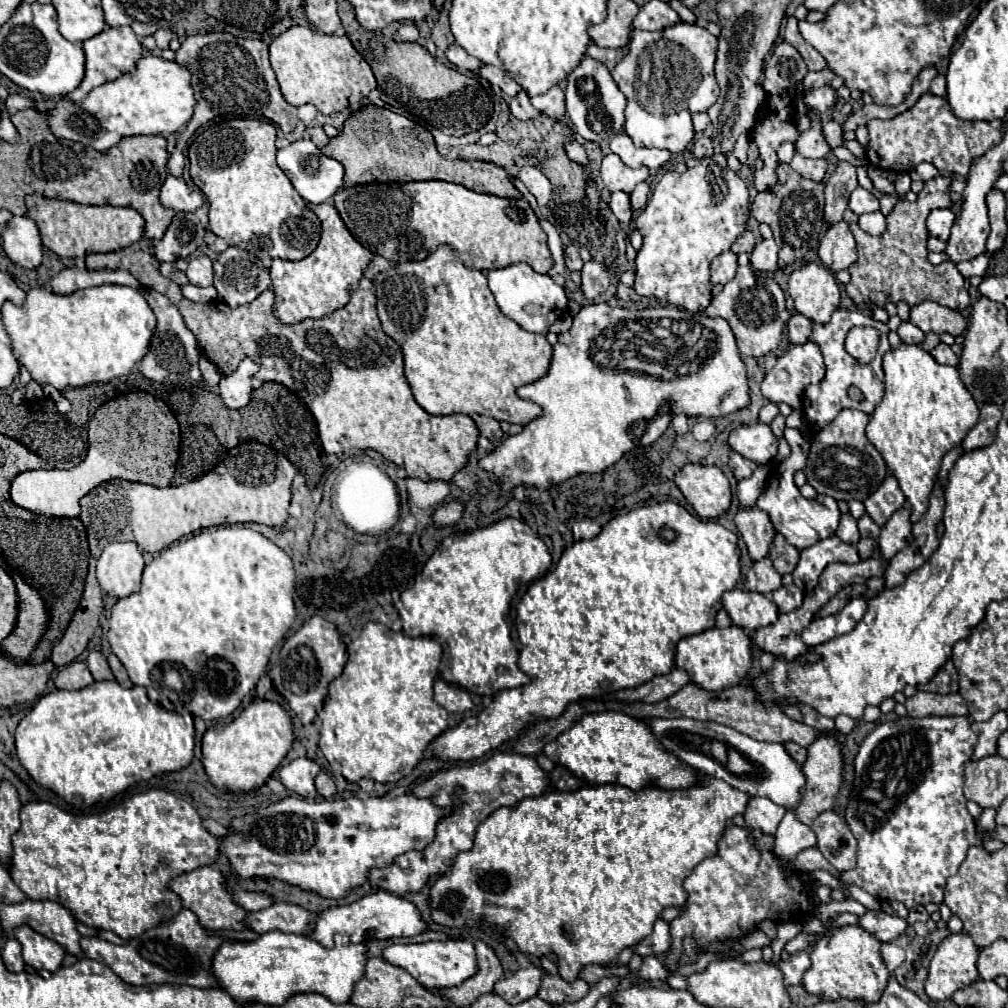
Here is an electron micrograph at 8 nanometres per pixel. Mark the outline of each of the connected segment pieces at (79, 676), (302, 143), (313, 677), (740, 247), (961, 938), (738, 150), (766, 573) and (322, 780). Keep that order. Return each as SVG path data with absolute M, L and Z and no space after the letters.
M71 662L55 672L53 682L59 690L79 690L93 684L95 680L85 662Z
M297 140L291 146L281 148L277 152L277 164L291 180L293 188L301 194L301 198L311 204L323 204L331 200L335 192L343 186L343 174L345 174L343 166L337 160L321 154L321 150L311 140Z
M315 614L283 642L283 648L271 666L269 676L277 692L287 700L289 708L299 716L299 720L303 724L311 724L317 718L317 710L323 706L329 682L343 672L345 662L347 652L345 644L341 646L341 634L337 626Z
M745 230L735 242L733 242L733 246L731 246L731 250L735 252L735 254L739 254L739 252L751 252L755 248L755 236L749 232L749 230Z
M951 934L945 938L931 960L929 976L925 980L925 994L933 1002L949 1000L957 990L977 980L977 946L965 934Z
M739 136L737 144L735 144L735 148L733 148L733 154L739 158L739 162L741 162L743 166L751 166L751 162L749 162L749 158L747 158L747 146L749 146L747 136Z
M761 558L753 562L753 566L749 568L745 576L745 588L761 594L771 594L773 590L781 588L781 574L773 570L773 564L769 562L769 558Z
M319 772L319 776L315 778L315 786L317 786L319 796L323 796L323 798L331 798L331 796L337 792L333 780L331 780L329 774L325 774L325 772Z

